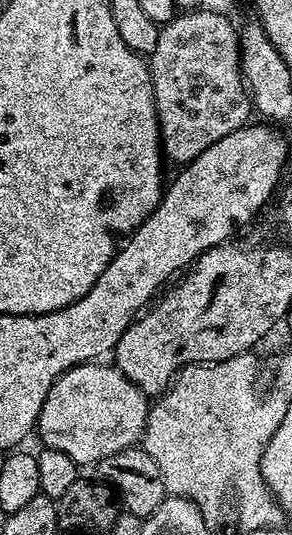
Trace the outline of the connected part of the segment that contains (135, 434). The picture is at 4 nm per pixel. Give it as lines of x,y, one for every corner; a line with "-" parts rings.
104,362
77,364
53,382
50,394
42,406
38,421
41,445
66,454
77,466
94,466
100,460
141,443
148,421
149,407
149,397
145,396
142,390
138,390
138,386
134,386
134,382
127,380
114,366
108,365
107,368

